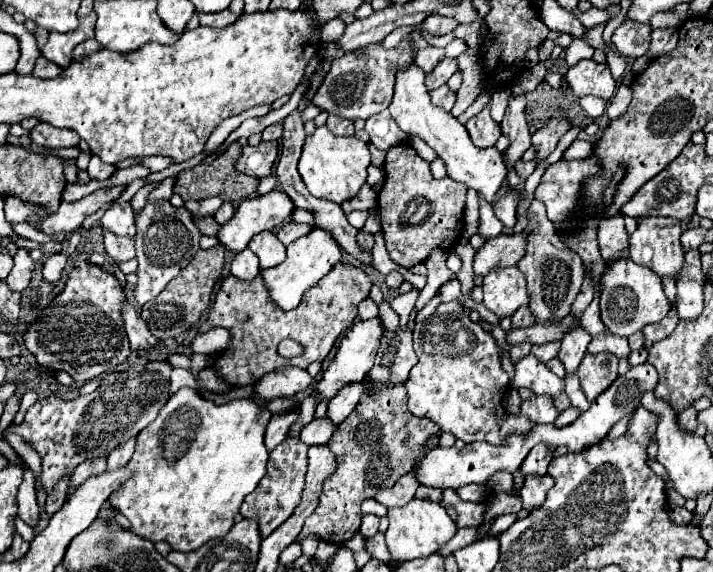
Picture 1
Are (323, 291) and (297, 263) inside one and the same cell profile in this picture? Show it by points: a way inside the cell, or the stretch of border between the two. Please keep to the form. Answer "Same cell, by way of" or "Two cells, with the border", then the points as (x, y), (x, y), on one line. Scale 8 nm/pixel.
Two cells, with the border (263, 287), (267, 289), (269, 297), (282, 310), (290, 311), (298, 307), (304, 294), (313, 285), (321, 282), (322, 278), (338, 262), (341, 262)

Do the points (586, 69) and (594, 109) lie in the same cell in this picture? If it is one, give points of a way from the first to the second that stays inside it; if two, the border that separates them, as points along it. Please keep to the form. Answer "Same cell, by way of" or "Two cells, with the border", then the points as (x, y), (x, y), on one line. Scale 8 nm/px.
Two cells, with the border (579, 99), (587, 95), (592, 95), (608, 101)

